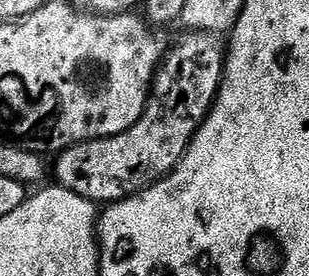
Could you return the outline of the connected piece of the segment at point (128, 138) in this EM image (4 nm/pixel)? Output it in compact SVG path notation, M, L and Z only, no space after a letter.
M183 33L178 46L171 45L163 57L161 66L154 76L150 88L150 99L146 101L144 112L132 128L107 138L93 138L90 142L77 142L66 150L57 151L52 162L52 178L59 186L68 188L68 192L76 192L76 196L84 196L84 200L95 204L123 202L125 198L139 194L148 189L154 182L171 174L176 164L184 156L190 146L194 134L202 126L202 122L214 107L214 97L222 83L222 69L226 67L226 46L217 34Z

